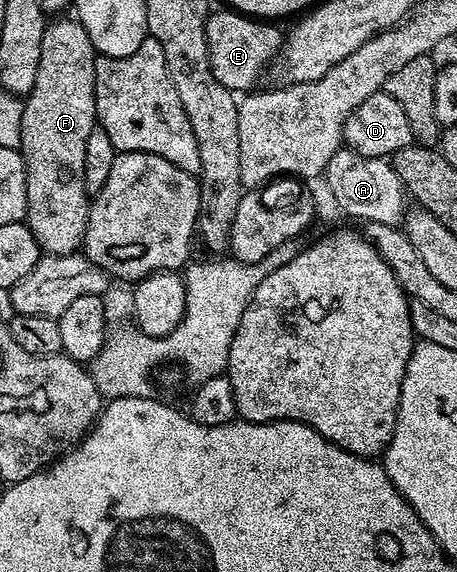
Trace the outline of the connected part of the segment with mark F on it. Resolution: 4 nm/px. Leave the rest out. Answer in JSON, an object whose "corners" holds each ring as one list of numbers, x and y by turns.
{"corners":[[56,18,53,22,45,23,42,34,42,58,38,58,38,75,34,77,34,86,28,91,26,99,23,101,23,112,21,114,21,136,18,145,20,152,24,155,24,165,26,166,26,198,28,199,28,214,26,223,28,229,34,234,38,242,41,253,49,256,65,256,71,252,76,252,84,243,86,226,88,225,88,210,90,207,90,194,86,190,84,181,84,167,86,166,86,138,90,138,90,130,97,127,96,118,96,61,97,50,90,42,90,34,80,25,75,18]]}

